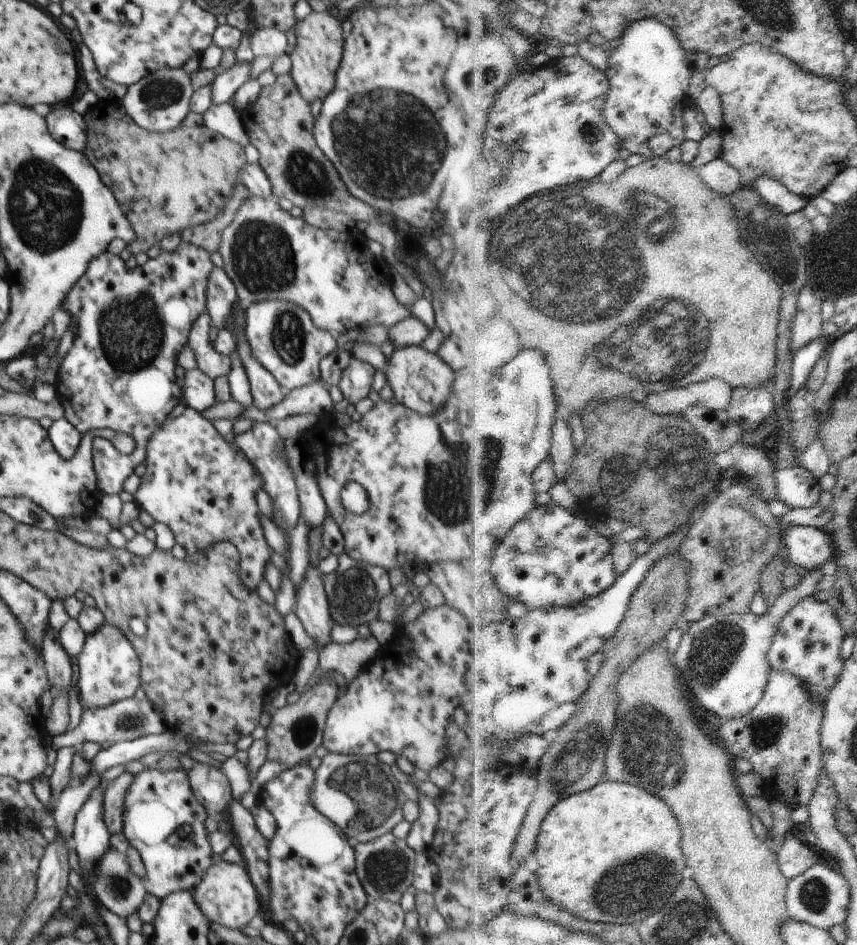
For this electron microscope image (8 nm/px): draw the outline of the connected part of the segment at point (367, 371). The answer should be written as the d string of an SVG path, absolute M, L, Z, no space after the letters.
M352 357L348 368L342 372L342 380L337 384L342 394L350 404L356 404L362 398L368 398L372 389L375 368L366 362L360 362Z

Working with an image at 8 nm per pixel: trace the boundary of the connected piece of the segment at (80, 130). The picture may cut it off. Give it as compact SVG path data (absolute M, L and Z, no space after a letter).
M54 105L45 118L54 140L66 144L72 150L84 150L87 132L83 115L78 114L72 107L58 109L58 105Z

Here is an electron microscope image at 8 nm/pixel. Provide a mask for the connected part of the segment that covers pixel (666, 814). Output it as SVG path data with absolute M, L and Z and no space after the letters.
M605 779L593 789L562 800L562 802L554 807L552 812L549 812L548 818L545 818L538 840L533 863L536 867L536 873L541 882L542 890L558 906L588 921L622 925L632 925L634 922L641 922L643 924L654 915L657 915L658 912L664 911L664 908L674 898L674 895L681 888L681 884L685 880L682 878L682 874L684 874L684 870L688 866L688 858L684 854L685 848L682 848L682 824L680 824L678 816L674 814L674 809L667 800L664 800L661 796L652 794L647 788L636 786L632 783Z

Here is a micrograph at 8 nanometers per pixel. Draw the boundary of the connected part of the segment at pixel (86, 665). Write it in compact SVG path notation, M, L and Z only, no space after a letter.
M108 621L98 632L86 635L78 662L78 697L82 708L106 708L130 696L141 685L141 659L130 641Z

